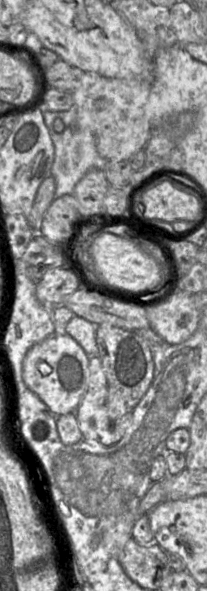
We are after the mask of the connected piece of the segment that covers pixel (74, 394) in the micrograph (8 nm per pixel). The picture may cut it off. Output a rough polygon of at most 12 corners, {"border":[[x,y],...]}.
{"border":[[68,334],[32,346],[29,390],[57,416],[88,388],[89,356]]}

